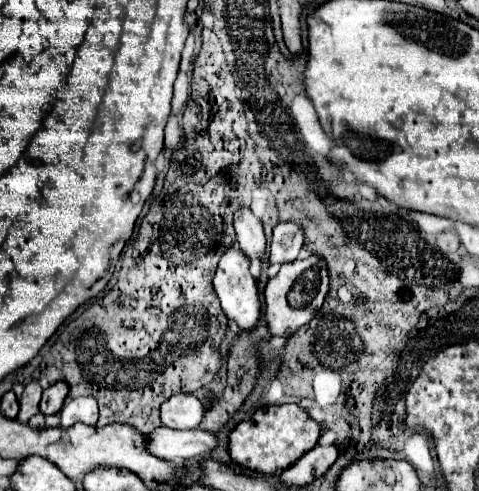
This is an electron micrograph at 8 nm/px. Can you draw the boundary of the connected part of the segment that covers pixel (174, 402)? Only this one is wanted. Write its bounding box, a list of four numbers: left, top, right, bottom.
[160,395,204,429]

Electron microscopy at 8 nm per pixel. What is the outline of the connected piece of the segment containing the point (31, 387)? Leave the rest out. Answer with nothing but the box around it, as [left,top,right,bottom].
[18,381,42,423]

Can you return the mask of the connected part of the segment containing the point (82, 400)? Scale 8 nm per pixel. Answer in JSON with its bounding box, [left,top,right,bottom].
[60,397,98,427]

